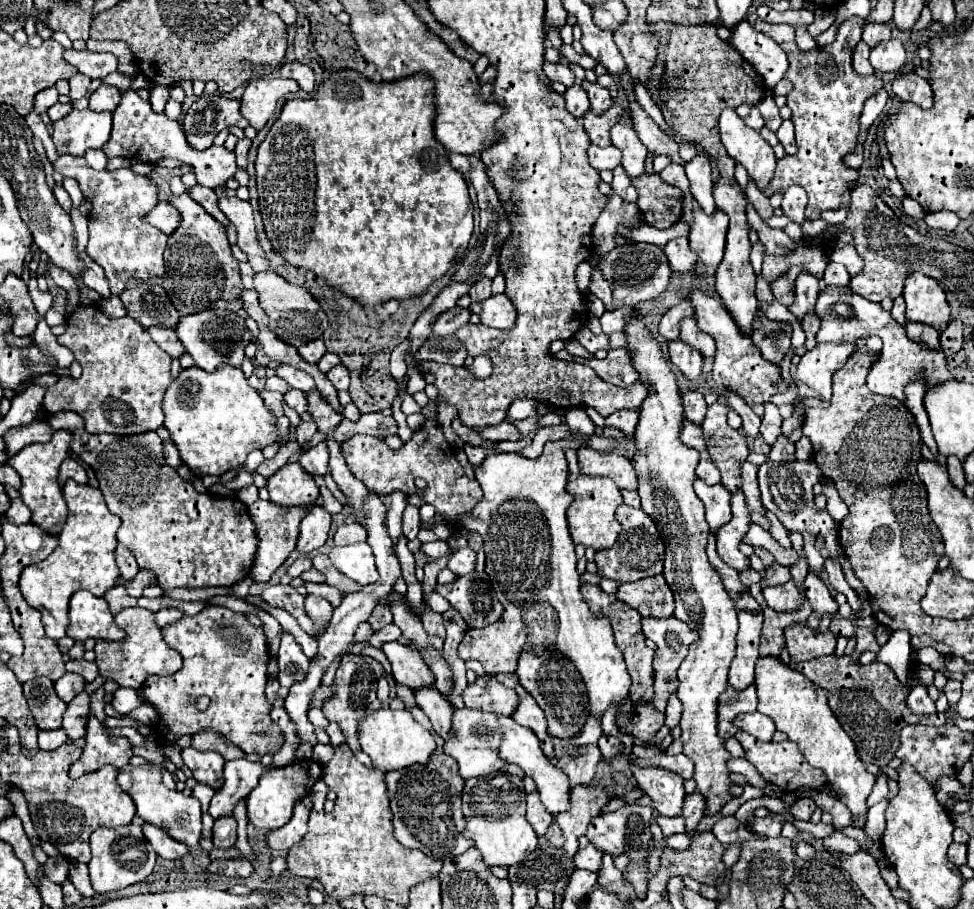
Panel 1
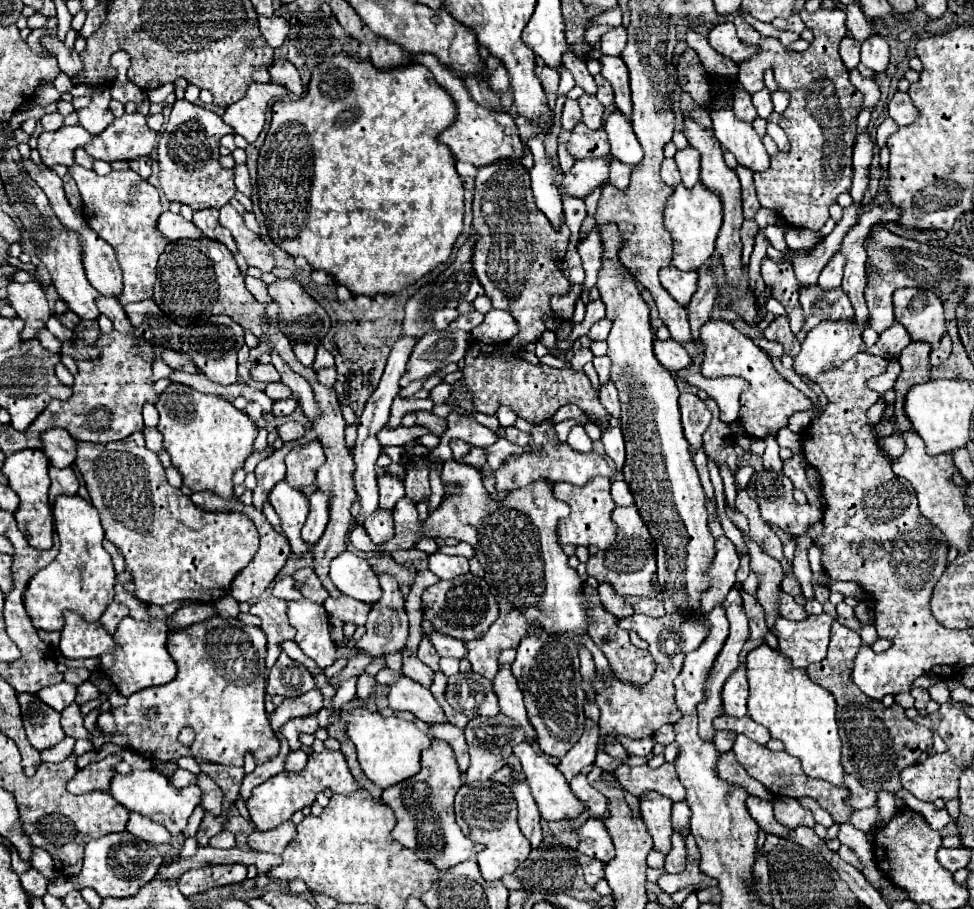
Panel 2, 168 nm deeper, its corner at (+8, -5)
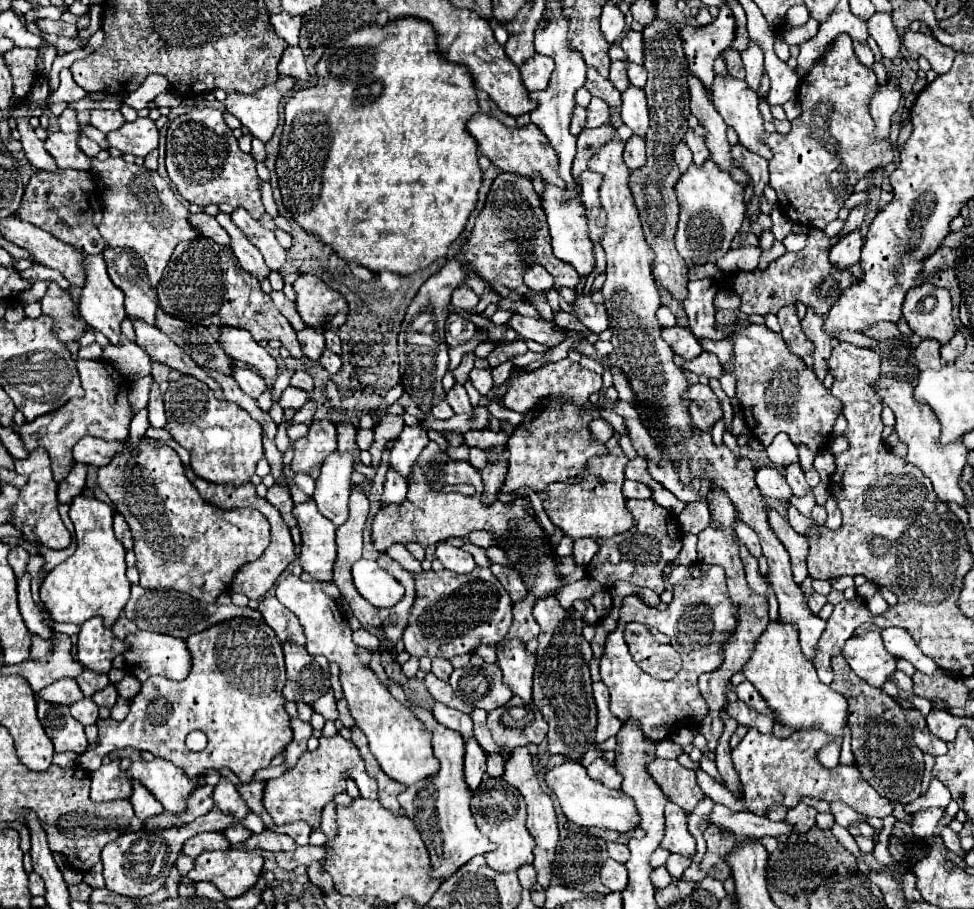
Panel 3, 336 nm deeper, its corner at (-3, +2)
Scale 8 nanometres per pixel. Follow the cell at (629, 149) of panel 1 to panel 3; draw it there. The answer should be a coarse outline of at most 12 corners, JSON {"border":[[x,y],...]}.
{"border":[[643,89],[621,93],[621,119],[647,137],[649,113]]}

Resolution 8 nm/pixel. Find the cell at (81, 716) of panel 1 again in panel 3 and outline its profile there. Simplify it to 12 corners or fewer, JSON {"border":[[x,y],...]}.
{"border":[[87,697],[71,705],[83,725],[97,721],[97,703]]}

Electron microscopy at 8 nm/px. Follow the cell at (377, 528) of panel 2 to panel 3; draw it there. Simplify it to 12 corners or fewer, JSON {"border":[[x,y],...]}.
{"border":[[393,469],[385,479],[381,507],[401,505],[407,481]]}

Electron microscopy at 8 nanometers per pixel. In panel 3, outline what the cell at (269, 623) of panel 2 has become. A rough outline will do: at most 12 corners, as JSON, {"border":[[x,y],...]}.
{"border":[[275,595],[259,611],[279,641],[305,645],[299,619]]}

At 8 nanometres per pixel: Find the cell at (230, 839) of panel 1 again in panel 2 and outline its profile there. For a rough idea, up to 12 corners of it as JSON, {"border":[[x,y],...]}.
{"border":[[222,830],[210,840],[212,848],[234,848],[234,834]]}

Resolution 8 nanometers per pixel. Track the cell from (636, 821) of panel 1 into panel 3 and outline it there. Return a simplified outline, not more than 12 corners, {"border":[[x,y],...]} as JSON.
{"border":[[607,843],[607,855],[619,863],[627,861],[629,849],[621,843]]}

